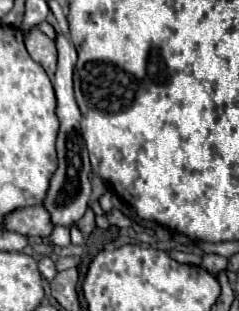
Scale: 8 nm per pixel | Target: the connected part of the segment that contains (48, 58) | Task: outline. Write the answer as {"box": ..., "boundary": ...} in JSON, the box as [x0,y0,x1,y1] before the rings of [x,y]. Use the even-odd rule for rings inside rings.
{"box":[25,27,57,77],"boundary":[[[33,27],[27,35],[25,35],[25,47],[29,51],[29,55],[47,71],[49,77],[55,75],[55,67],[57,67],[57,49],[55,43],[37,27]]]}

